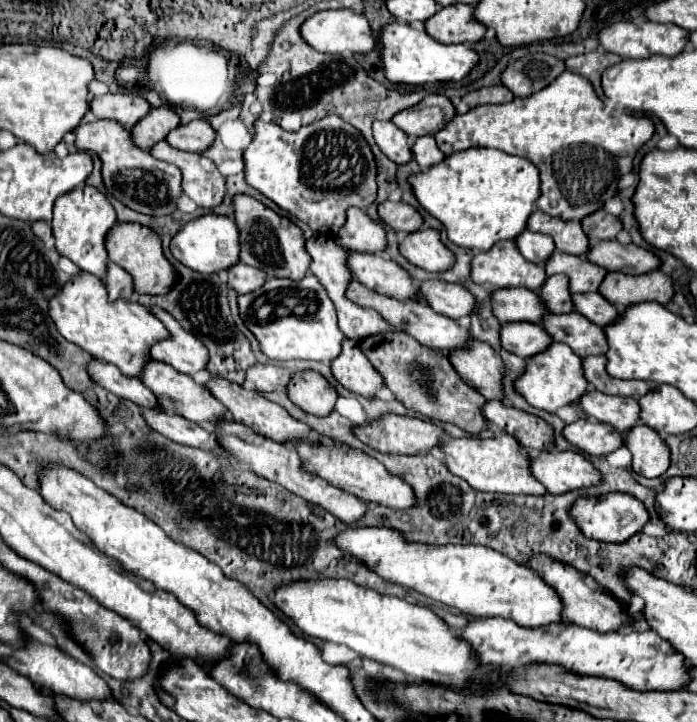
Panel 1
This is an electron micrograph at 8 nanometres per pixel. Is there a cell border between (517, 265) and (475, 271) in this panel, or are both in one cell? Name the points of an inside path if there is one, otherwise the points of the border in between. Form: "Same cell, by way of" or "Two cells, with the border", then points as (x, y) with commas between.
Same cell, by way of (490, 276)

